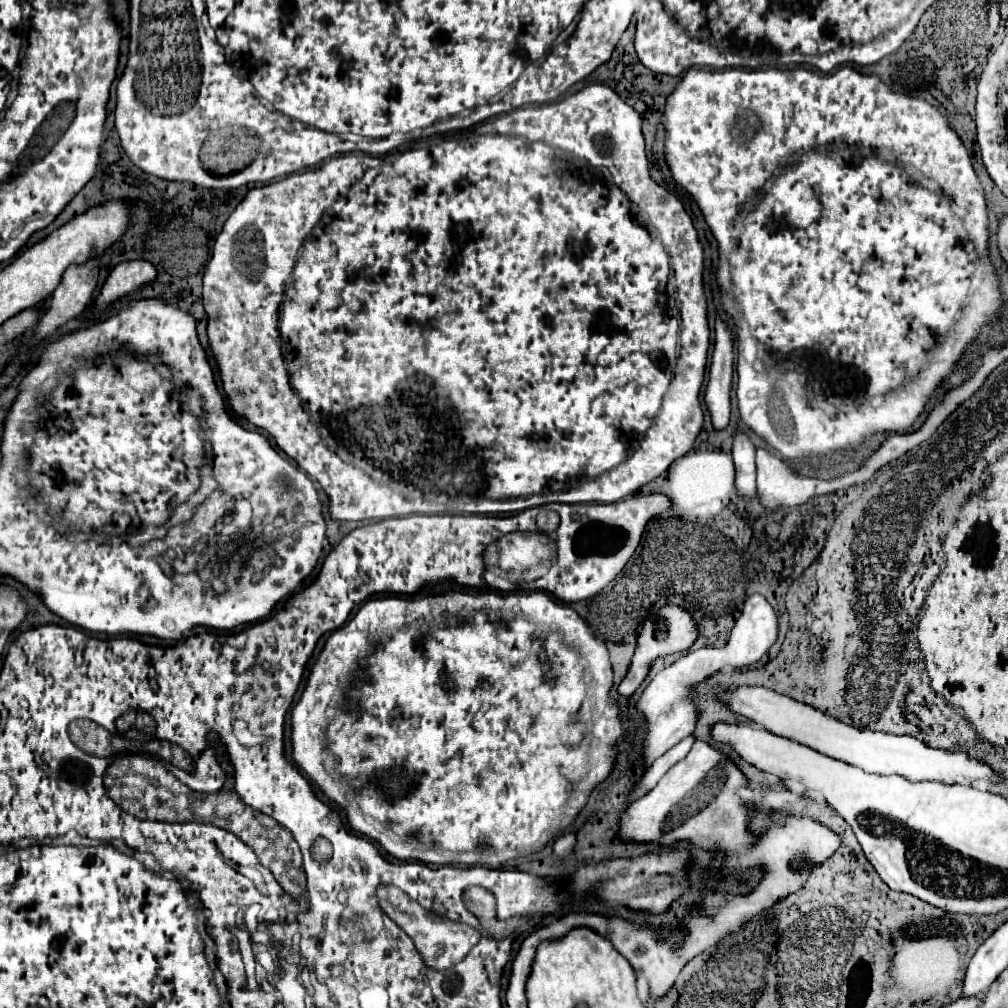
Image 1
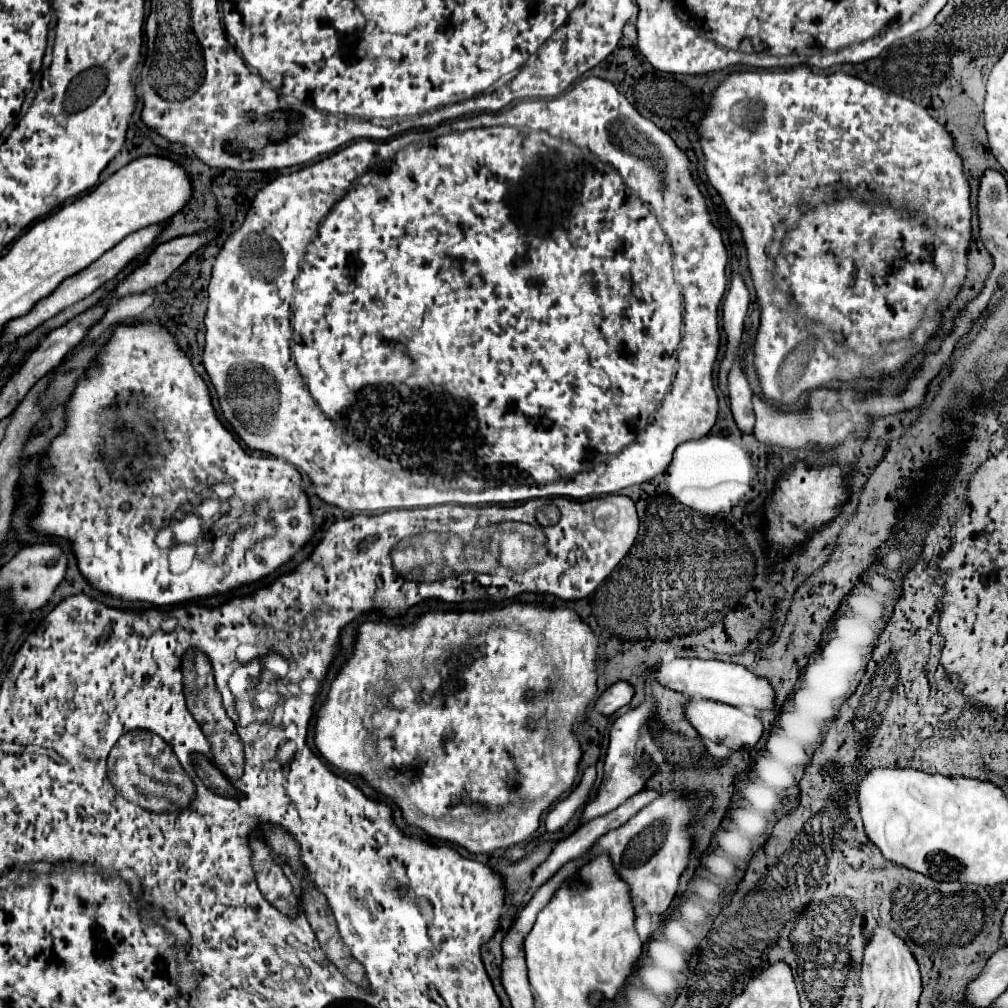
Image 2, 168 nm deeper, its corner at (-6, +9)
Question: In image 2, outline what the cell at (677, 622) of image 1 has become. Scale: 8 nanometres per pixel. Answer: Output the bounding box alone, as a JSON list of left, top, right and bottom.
[596,680,634,714]

